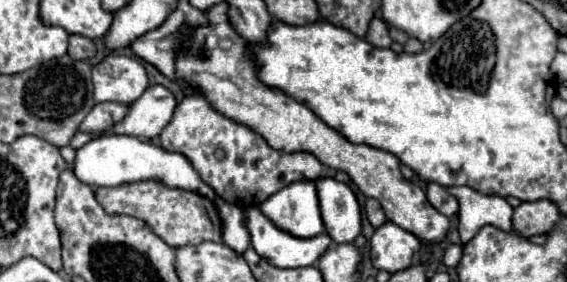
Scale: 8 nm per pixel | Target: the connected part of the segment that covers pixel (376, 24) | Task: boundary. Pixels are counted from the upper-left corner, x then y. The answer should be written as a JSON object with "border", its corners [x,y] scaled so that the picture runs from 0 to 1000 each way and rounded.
{"border":[[[658,64],[651,85],[651,113],[644,121],[644,142],[665,170],[686,170],[690,135],[683,113],[683,85],[672,64]]]}

